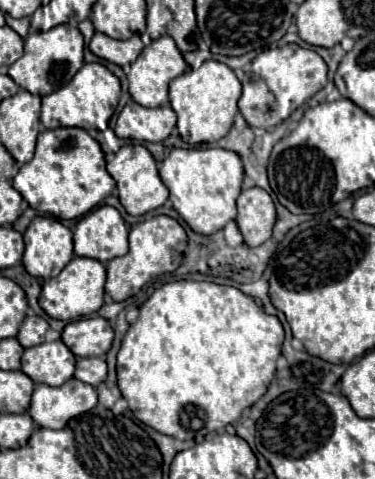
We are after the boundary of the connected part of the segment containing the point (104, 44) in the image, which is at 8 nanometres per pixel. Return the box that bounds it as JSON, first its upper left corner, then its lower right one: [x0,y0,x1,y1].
[89,32,143,68]

